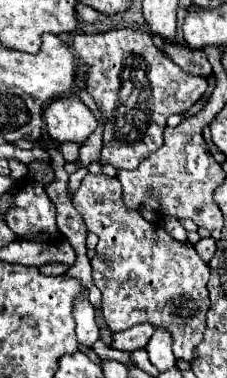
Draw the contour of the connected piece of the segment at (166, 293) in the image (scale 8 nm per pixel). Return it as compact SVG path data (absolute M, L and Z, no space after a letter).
M86 174L78 192L72 196L72 204L84 218L88 232L94 232L100 240L96 246L96 256L92 264L92 280L102 292L102 310L112 332L122 332L140 322L152 322L156 328L168 328L174 336L174 356L192 362L194 348L200 344L206 328L208 312L208 290L206 282L210 278L210 268L196 256L192 244L180 244L164 232L162 226L146 222L140 212L132 212L120 204L120 182L104 174Z

